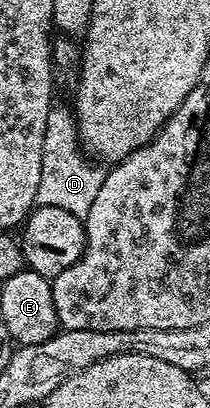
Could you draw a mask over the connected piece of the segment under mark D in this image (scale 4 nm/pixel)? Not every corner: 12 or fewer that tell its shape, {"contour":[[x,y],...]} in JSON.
{"contour":[[50,103],[37,203],[85,219],[106,179]]}

